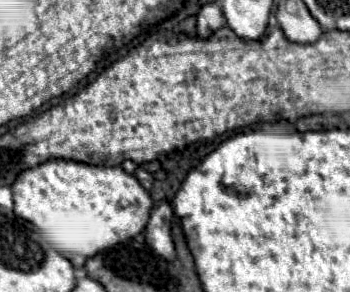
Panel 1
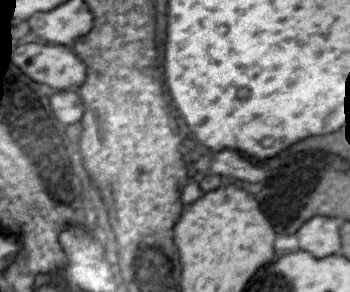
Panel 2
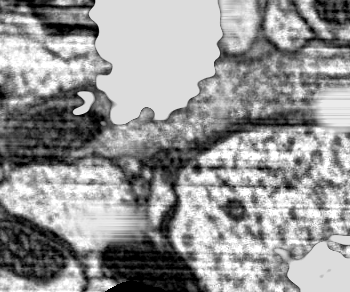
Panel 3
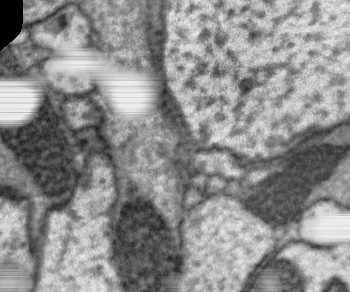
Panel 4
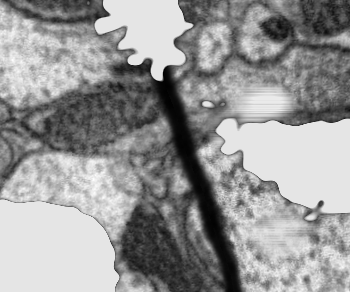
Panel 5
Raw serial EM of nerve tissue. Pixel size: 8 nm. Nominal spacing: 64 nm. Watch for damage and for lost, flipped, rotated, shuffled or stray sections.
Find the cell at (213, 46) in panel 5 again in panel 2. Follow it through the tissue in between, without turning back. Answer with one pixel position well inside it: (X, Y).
(57, 65)

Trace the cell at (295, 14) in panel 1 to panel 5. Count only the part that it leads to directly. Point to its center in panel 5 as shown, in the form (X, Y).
(262, 36)

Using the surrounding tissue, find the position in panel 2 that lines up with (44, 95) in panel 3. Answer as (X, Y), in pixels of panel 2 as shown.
(112, 272)

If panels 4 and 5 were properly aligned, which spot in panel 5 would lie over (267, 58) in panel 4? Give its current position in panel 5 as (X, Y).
(246, 238)

